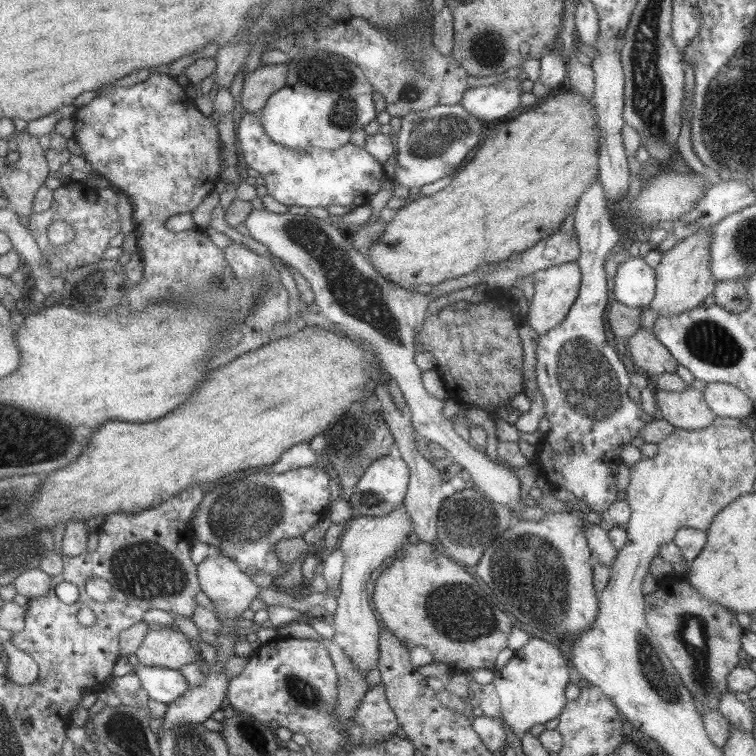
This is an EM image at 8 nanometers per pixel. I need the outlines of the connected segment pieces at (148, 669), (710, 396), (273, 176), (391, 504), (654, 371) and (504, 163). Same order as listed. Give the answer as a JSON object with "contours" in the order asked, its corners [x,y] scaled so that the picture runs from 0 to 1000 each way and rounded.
{"contours":[[[[184,876],[175,889],[184,896],[194,921],[218,933],[234,926],[251,909],[237,886],[216,881],[194,881]]],[[[934,507],[929,526],[935,538],[951,552],[983,554],[999,548],[996,532],[972,509]]],[[[344,147],[320,148],[311,180],[319,220],[339,225],[351,241],[353,257],[377,272],[480,272],[512,234],[503,214],[464,188],[443,198],[385,198],[364,190],[348,172]]],[[[515,603],[497,606],[485,615],[475,635],[468,640],[468,648],[458,655],[471,681],[503,684],[526,671],[534,660],[540,642],[538,614]]],[[[844,435],[824,452],[831,481],[844,484],[860,501],[874,493],[892,493],[897,479],[866,448],[861,435]]],[[[751,116],[751,119],[746,122],[739,122],[733,127],[720,128],[716,138],[704,142],[696,148],[689,148],[677,157],[671,160],[661,159],[652,169],[643,171],[628,205],[620,214],[611,217],[610,222],[597,233],[597,239],[591,246],[567,259],[554,259],[522,280],[520,290],[509,295],[507,311],[501,311],[497,320],[488,324],[487,347],[493,351],[496,358],[515,374],[520,374],[521,378],[529,381],[545,384],[545,381],[553,378],[553,376],[573,377],[587,373],[589,370],[595,370],[597,368],[608,368],[615,362],[620,362],[620,360],[634,357],[640,351],[673,344],[676,339],[684,337],[697,328],[702,328],[708,320],[724,315],[742,299],[745,290],[747,290],[750,284],[755,284],[761,278],[761,269],[766,266],[766,261],[776,253],[779,245],[782,245],[787,234],[791,233],[790,194],[792,194],[792,185],[790,185],[790,167],[787,167],[787,163],[790,163],[790,153],[787,153],[782,131],[774,132],[769,124],[758,122],[755,116]]]]}

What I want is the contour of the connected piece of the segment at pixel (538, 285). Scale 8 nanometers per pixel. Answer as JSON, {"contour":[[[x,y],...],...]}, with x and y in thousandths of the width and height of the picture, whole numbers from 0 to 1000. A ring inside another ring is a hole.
{"contour":[[[757,345],[702,360],[698,365],[702,366],[706,389],[700,399],[697,417],[690,426],[697,427],[712,444],[718,444],[729,434],[735,434],[753,413],[753,407],[761,398],[766,385],[767,356],[762,347]]]}

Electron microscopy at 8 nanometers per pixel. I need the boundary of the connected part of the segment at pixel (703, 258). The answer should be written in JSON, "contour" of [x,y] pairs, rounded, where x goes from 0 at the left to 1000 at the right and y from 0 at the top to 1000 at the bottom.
{"contour":[[[943,298],[930,300],[901,319],[896,319],[885,331],[874,335],[874,345],[865,356],[868,366],[866,388],[856,407],[864,409],[869,419],[894,418],[930,402],[933,394],[944,386],[947,372],[938,356],[938,315],[943,310]]]}

